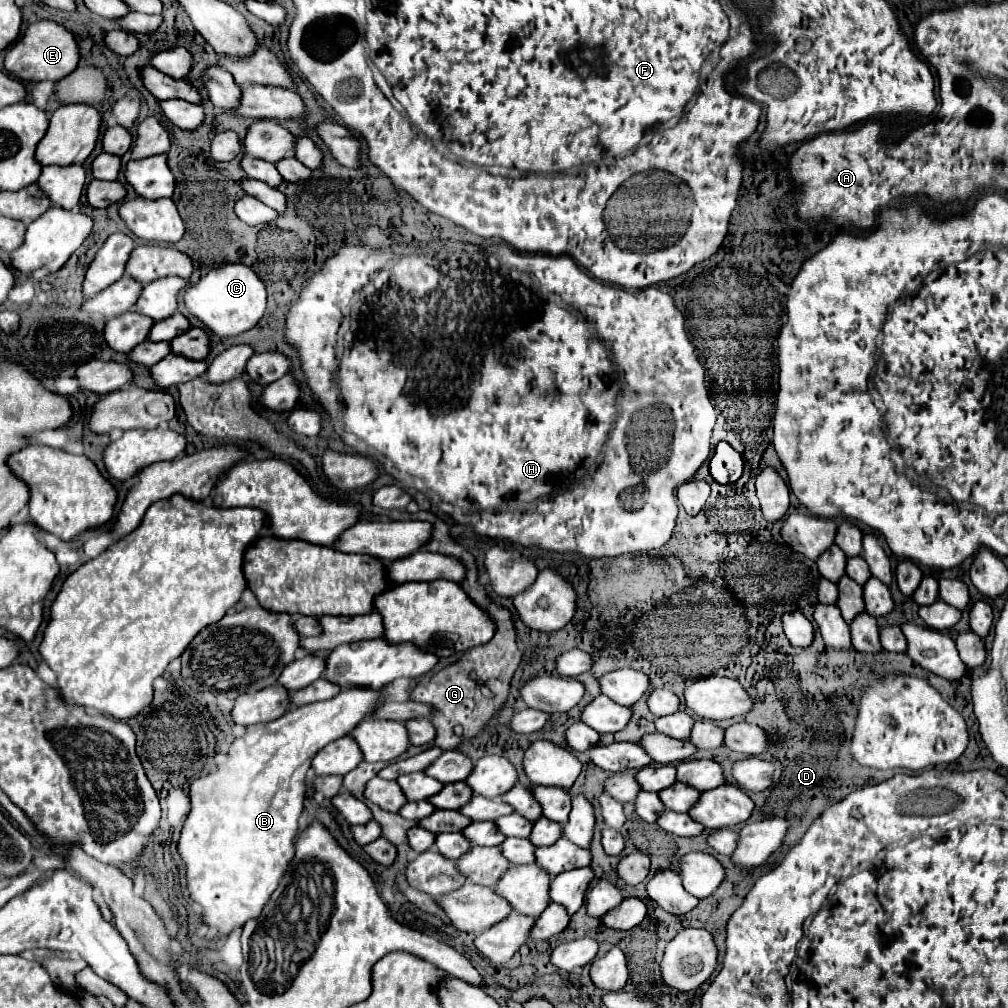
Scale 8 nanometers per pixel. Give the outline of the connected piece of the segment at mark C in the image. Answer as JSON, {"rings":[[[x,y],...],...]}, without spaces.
{"rings":[[[225,264],[221,268],[209,270],[197,284],[185,288],[183,300],[189,314],[199,318],[209,332],[225,338],[237,336],[253,328],[261,320],[267,306],[267,292],[263,282],[255,276],[249,266]]]}

